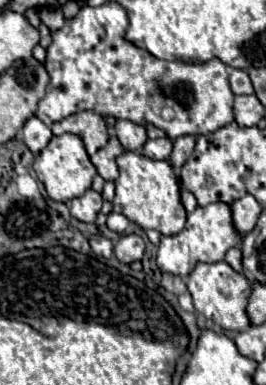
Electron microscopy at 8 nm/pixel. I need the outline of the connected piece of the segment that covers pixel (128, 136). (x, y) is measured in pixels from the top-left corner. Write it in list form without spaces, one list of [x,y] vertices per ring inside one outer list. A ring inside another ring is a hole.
[[[118,120],[114,130],[116,130],[116,136],[126,150],[142,150],[144,142],[148,140],[146,128],[142,124],[136,124],[130,120]]]

